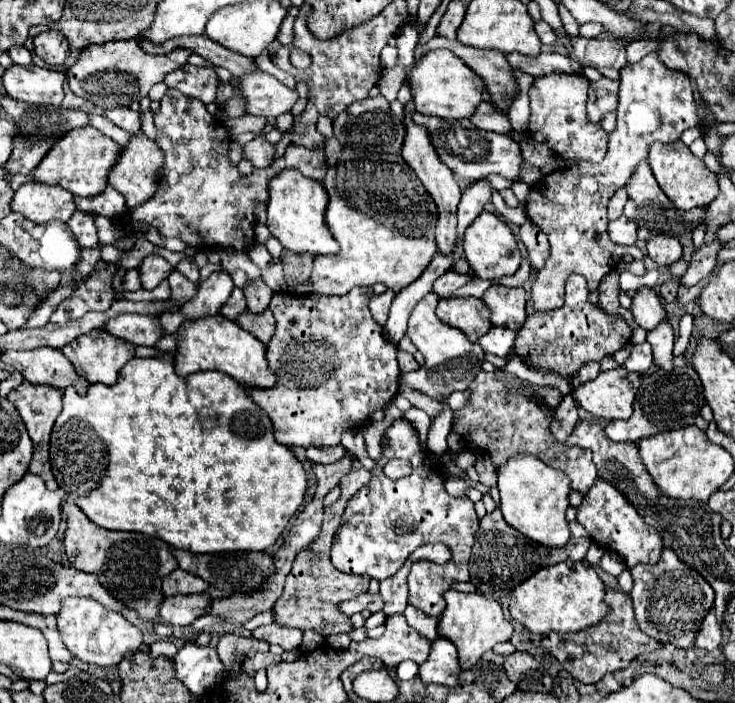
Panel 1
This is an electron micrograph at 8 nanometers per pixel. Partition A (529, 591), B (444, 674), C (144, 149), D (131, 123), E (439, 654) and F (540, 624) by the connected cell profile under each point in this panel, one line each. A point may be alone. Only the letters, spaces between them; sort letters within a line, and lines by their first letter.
A F
B E
C
D

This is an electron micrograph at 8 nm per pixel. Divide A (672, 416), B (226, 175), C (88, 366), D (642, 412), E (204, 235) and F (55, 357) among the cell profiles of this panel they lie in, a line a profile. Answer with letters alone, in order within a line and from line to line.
A D
B E
C
F

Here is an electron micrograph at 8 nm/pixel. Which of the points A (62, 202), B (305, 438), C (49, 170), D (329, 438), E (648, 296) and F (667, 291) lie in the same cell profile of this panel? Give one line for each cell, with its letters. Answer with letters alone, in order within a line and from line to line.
A
B D
C
E
F

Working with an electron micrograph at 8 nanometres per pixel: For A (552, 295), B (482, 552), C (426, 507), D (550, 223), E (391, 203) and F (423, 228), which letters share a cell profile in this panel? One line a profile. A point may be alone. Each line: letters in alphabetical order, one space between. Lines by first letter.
A D
B
C
E F

